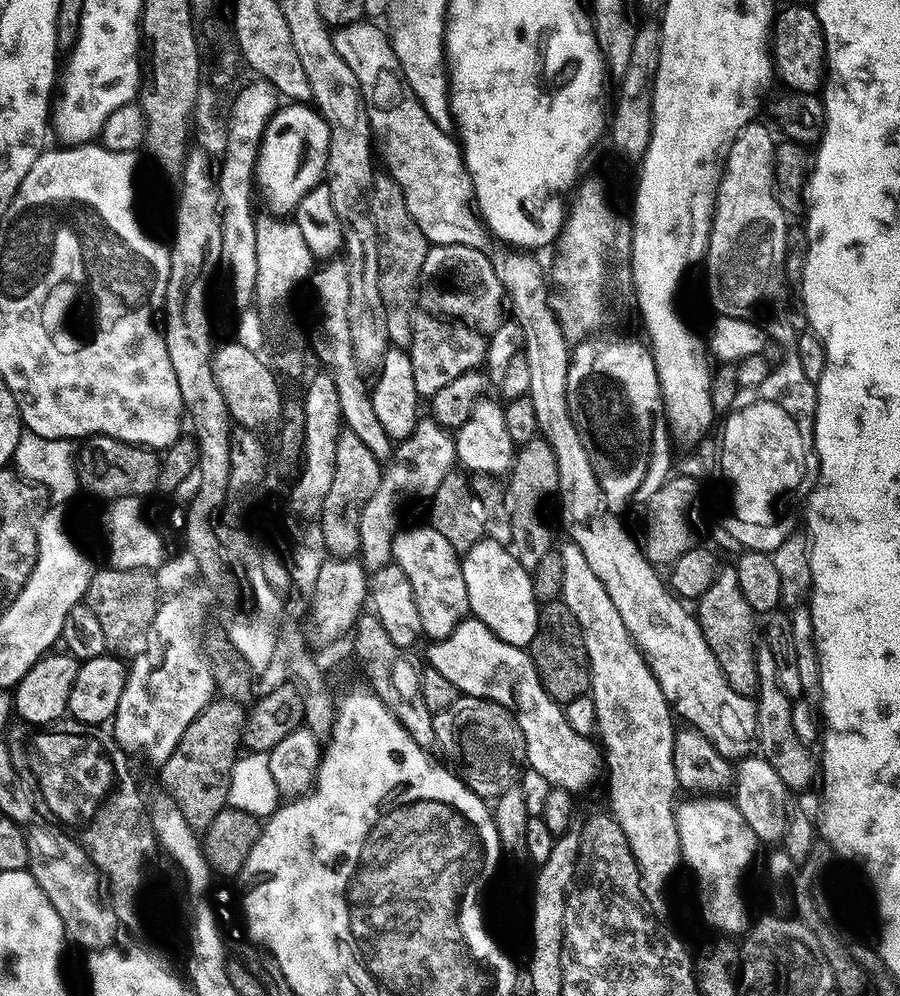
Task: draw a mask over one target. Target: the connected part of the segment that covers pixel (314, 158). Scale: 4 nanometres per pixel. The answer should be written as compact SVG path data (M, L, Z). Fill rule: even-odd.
M288 102L276 109L257 150L254 187L272 216L284 218L294 213L303 196L325 179L329 146L327 123L315 107Z

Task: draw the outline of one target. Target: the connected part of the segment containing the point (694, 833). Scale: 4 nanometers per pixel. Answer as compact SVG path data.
M706 796L688 799L684 803L681 801L675 809L681 857L685 865L691 867L694 876L702 874L712 882L712 886L730 890L734 884L734 864L744 864L750 868L755 863L757 850L760 850L759 840L731 799Z

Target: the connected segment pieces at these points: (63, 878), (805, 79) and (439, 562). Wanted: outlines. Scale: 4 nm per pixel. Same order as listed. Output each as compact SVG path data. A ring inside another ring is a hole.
M42 826L29 827L26 838L28 846L27 869L38 882L38 886L42 886L42 894L46 894L46 898L50 898L50 906L54 906L54 910L58 910L58 914L64 923L65 937L71 943L73 940L74 943L88 948L87 950L113 947L115 940L112 939L116 936L117 928L114 923L116 914L102 895L102 877L86 848L75 837L72 839L58 830L46 829Z
M790 6L773 19L770 51L777 79L797 95L813 95L823 85L826 76L827 44L821 32L820 19L813 7Z
M431 526L397 531L392 543L392 558L402 568L414 594L421 630L429 641L441 640L452 633L469 615L466 583L460 569L461 553L457 552L438 530Z

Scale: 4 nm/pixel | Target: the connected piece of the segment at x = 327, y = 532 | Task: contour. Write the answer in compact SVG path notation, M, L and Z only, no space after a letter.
M347 430L341 431L338 438L338 451L334 454L334 478L330 491L326 493L326 502L322 502L320 519L320 540L323 551L332 558L352 558L359 553L360 535L358 534L358 518L362 514L362 506L370 502L374 490L378 490L382 475L381 461L376 460L368 446L358 439L358 434Z

